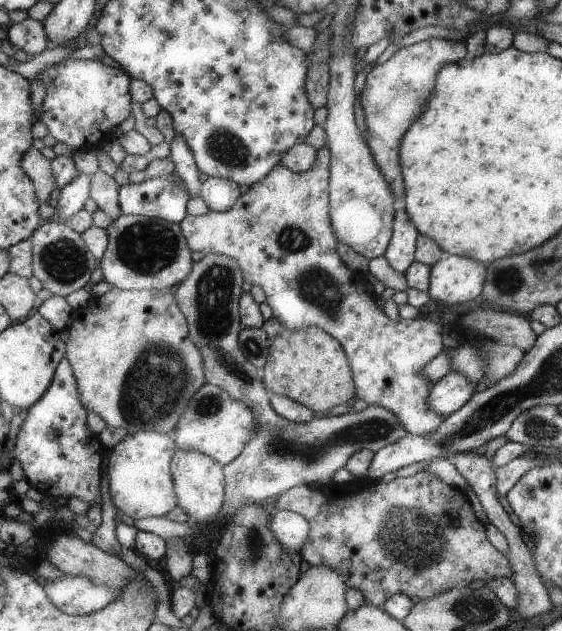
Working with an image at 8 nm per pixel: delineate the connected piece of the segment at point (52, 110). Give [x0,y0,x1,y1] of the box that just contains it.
[36,59,132,150]

